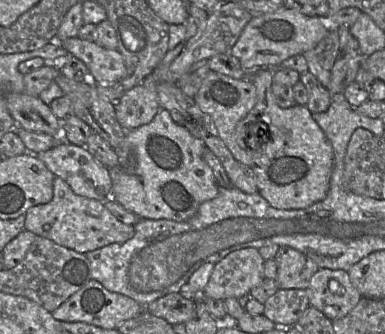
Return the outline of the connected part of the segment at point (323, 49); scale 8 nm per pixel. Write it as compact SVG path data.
M331 26L327 35L311 50L303 53L308 70L317 80L328 88L331 78L331 69L339 57L339 35Z

